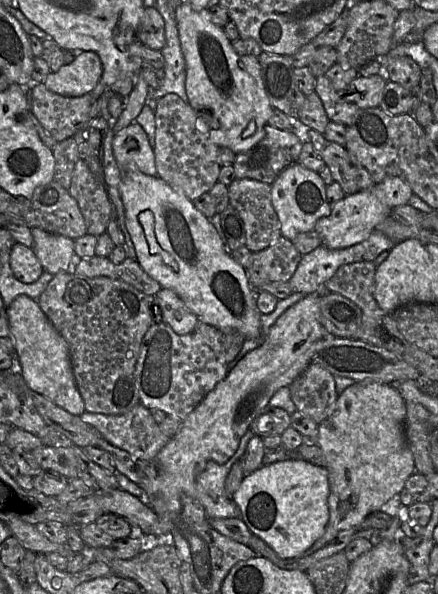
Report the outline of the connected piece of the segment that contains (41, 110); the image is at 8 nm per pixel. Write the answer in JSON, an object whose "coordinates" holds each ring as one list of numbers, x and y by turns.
{"coordinates":[[33,83,29,95,32,114,57,142,73,137,87,121,90,93,67,97,50,91,43,83]]}

